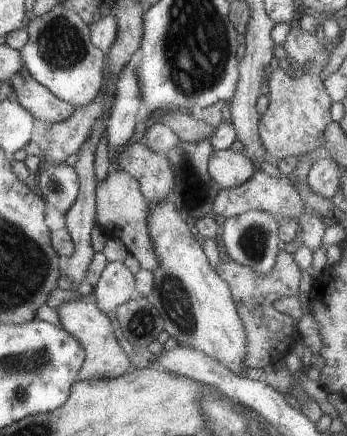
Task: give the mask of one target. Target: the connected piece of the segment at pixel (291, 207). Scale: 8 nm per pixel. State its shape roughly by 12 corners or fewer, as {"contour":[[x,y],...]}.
{"contour":[[257,169],[220,189],[211,206],[226,219],[252,209],[280,220],[306,209],[286,175]]}

